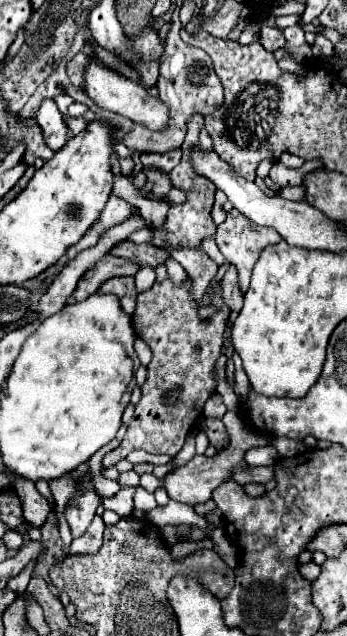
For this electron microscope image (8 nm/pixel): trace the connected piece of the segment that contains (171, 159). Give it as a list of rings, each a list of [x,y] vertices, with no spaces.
[[[175,148],[171,152],[165,154],[141,154],[141,162],[143,166],[151,166],[151,168],[159,168],[165,172],[171,172],[171,168],[175,168],[181,160],[181,148]]]

